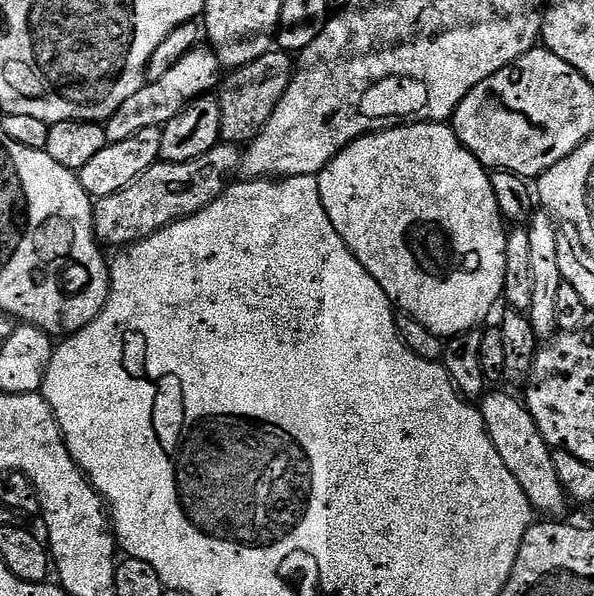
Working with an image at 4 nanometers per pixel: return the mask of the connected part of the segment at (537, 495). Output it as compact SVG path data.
M487 392L480 401L480 412L488 435L500 451L500 459L504 459L504 467L516 475L516 483L524 487L524 495L528 495L531 506L535 510L543 509L543 514L550 515L553 509L558 509L564 502L562 485L554 470L554 457L551 446L540 435L529 409L521 400L509 397L506 393Z

